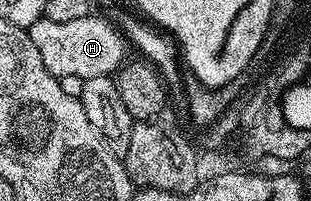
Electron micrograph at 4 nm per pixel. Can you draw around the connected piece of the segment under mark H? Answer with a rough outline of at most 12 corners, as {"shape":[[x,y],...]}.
{"shape":[[103,16],[29,27],[57,79],[111,76],[129,58]]}

